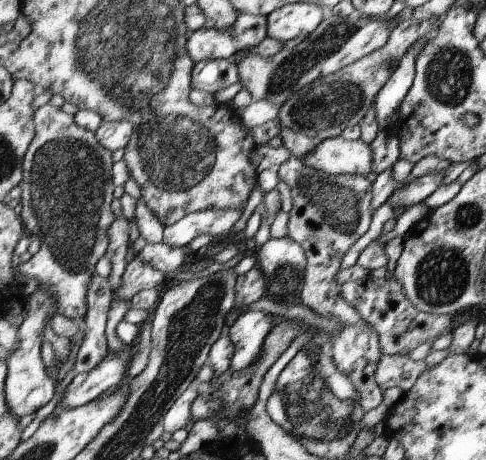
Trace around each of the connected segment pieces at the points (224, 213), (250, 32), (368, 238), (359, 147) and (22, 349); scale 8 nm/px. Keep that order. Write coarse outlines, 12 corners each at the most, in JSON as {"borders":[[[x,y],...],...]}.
{"borders":[[[243,208],[195,212],[163,230],[163,244],[231,232]],[[239,14],[227,30],[187,40],[193,64],[227,60],[267,38],[267,18]],[[389,202],[373,212],[367,232],[343,254],[339,268],[355,266],[361,250],[381,236],[387,220],[395,220]],[[341,136],[301,162],[325,174],[367,176],[371,148]],[[31,294],[5,360],[3,398],[17,420],[51,400],[55,382],[41,360],[45,318],[55,306]]]}

